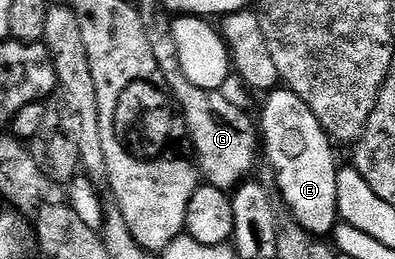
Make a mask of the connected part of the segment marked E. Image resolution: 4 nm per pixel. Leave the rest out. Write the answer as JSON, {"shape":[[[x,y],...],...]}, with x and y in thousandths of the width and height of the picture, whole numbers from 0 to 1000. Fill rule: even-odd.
{"shape":[[[709,332],[676,359],[668,452],[656,456],[663,514],[663,587],[678,598],[678,633],[699,676],[709,757],[732,803],[737,846],[752,849],[787,911],[803,919],[841,903],[861,849],[856,803],[856,629],[843,544],[818,486],[795,456],[785,409]]]}

